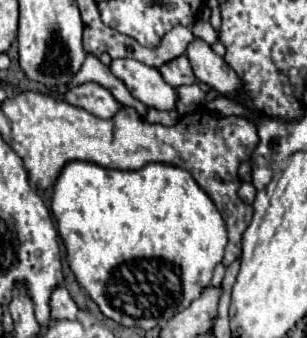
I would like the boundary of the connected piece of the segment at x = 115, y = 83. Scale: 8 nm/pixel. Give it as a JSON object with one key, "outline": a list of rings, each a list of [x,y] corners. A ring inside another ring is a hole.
{"outline":[[[86,54],[86,60],[84,60],[80,72],[74,75],[74,80],[71,80],[67,87],[70,89],[78,86],[78,84],[86,84],[86,82],[96,82],[96,84],[104,86],[106,90],[110,90],[110,92],[116,96],[116,100],[118,100],[120,104],[130,106],[130,108],[136,108],[136,112],[138,112],[140,116],[144,116],[146,110],[148,110],[144,104],[140,104],[140,102],[128,92],[128,88],[124,88],[124,82],[122,82],[122,80],[116,80],[116,76],[112,76],[112,72],[108,72],[108,68],[106,68],[94,54]]]}

